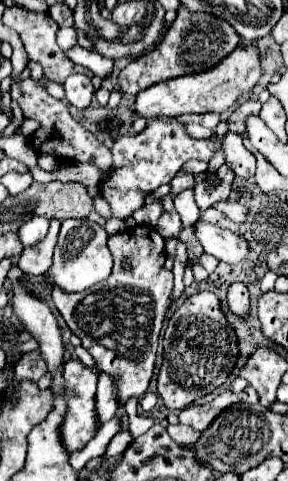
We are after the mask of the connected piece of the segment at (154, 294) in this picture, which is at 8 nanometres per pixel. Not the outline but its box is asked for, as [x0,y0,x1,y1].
[52,225,172,413]

